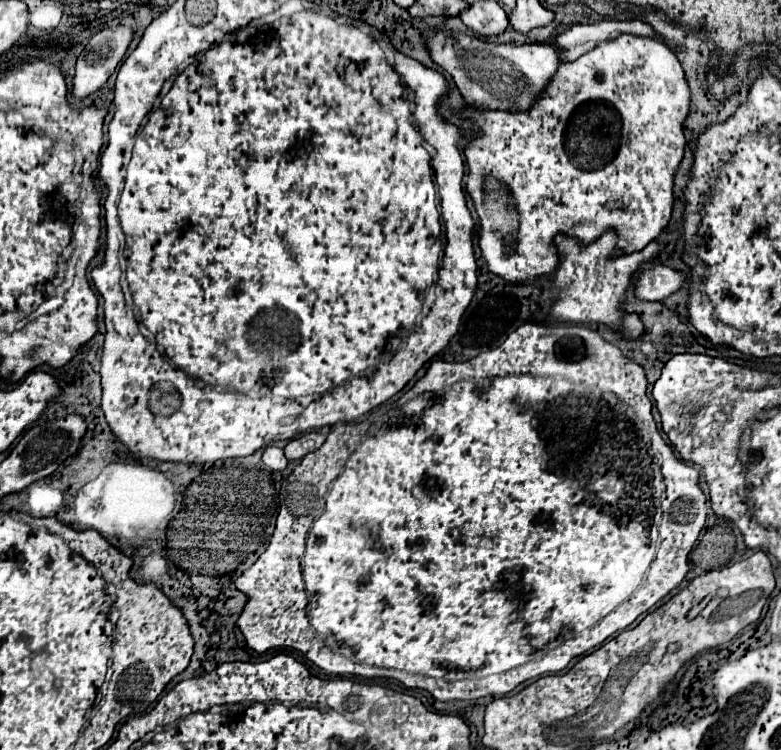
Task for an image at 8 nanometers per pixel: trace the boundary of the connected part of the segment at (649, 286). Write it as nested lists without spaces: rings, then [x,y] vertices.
[[[652,266],[644,270],[636,282],[636,296],[642,300],[664,300],[678,292],[686,282],[686,274],[670,266]]]

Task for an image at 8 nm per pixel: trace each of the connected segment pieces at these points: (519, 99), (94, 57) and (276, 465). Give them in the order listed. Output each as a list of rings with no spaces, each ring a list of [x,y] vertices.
[[[436,34],[426,40],[430,46],[432,60],[440,64],[456,82],[464,100],[478,110],[506,110],[506,112],[526,112],[532,108],[554,72],[562,64],[562,48],[554,48],[550,44],[492,44],[482,38],[454,34],[444,36]]]
[[[123,25],[102,29],[88,40],[86,48],[82,50],[82,54],[76,60],[76,74],[74,74],[74,82],[72,82],[72,98],[74,98],[76,106],[80,106],[88,96],[98,92],[106,84],[110,74],[116,70],[116,66],[124,58],[130,40],[132,40],[132,28]]]
[[[268,446],[268,448],[264,450],[262,460],[264,460],[264,464],[266,464],[268,468],[272,468],[272,470],[286,470],[286,466],[288,466],[288,460],[286,460],[284,450],[282,450],[280,446]]]

